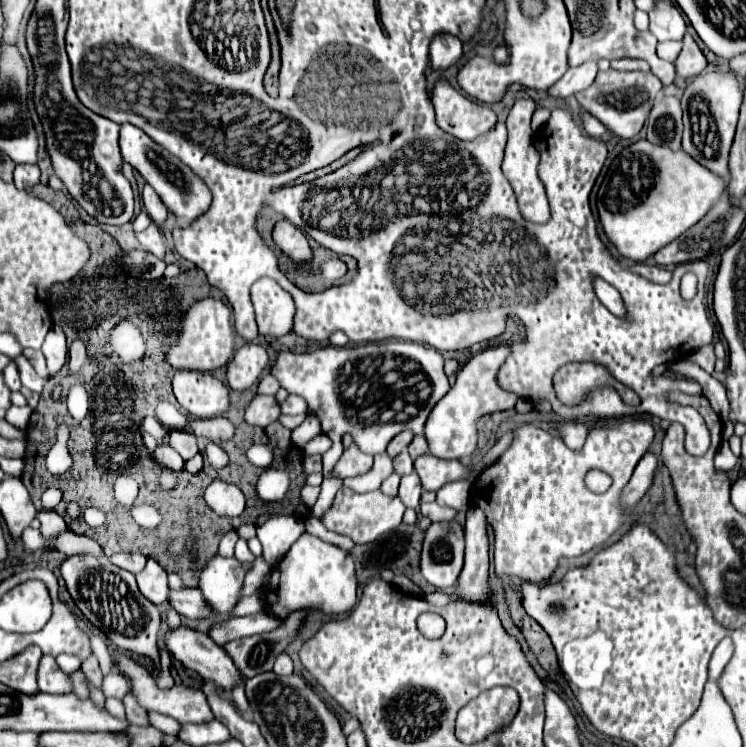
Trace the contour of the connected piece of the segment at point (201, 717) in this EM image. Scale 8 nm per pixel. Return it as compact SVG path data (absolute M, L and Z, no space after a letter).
M113 650L111 654L117 658L117 668L121 668L121 676L129 680L131 694L135 694L135 700L139 700L139 706L143 706L147 712L159 712L159 714L171 716L171 718L175 718L181 724L187 724L187 722L203 724L203 722L209 722L213 718L207 699L200 690L185 687L183 684L177 684L173 688L163 690L163 688L159 688L155 684L153 674L143 664L139 664L137 660L133 660L133 658L123 654L123 666L121 666L121 654L117 650Z

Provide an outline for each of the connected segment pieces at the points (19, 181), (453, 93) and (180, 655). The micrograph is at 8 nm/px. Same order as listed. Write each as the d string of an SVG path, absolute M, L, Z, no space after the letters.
M19 164L15 168L15 186L19 190L25 190L35 184L39 184L39 166L37 164Z
M443 78L435 82L431 102L435 106L437 126L459 140L473 140L479 134L489 132L497 122L497 116L489 106L467 100Z
M177 628L177 630L167 630L165 632L165 646L167 650L189 670L195 670L199 678L207 680L207 682L213 682L219 690L227 690L231 692L235 688L235 684L239 684L243 678L239 674L239 670L235 668L233 660L229 658L229 654L211 640L211 636L203 634L203 632L197 632L197 630L191 630L191 628Z

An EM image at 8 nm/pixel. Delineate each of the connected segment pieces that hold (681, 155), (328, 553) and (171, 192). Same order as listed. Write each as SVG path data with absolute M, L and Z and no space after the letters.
M639 140L623 148L609 166L597 194L599 222L621 256L643 262L697 224L723 192L725 180L705 170L683 150L673 152L665 146Z
M307 532L299 536L295 546L291 546L291 550L283 556L279 566L275 566L269 578L267 608L281 620L297 610L317 610L327 616L345 614L355 606L355 600L357 578L351 554Z
M121 124L121 134L119 134L119 148L121 148L121 156L127 164L131 164L135 170L139 170L139 174L145 178L145 182L149 182L155 192L159 194L159 198L165 202L165 206L185 224L193 222L197 216L201 216L209 204L211 204L211 192L205 186L205 182L193 174L193 170L189 170L185 164L181 164L179 158L175 158L173 154L169 154L163 146L159 146L157 142L153 142L143 130L139 130L133 124Z

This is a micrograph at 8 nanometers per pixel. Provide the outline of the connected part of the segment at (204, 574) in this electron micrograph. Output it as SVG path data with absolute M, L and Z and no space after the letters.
M213 556L201 570L199 588L217 614L231 612L241 600L245 568L237 558Z

